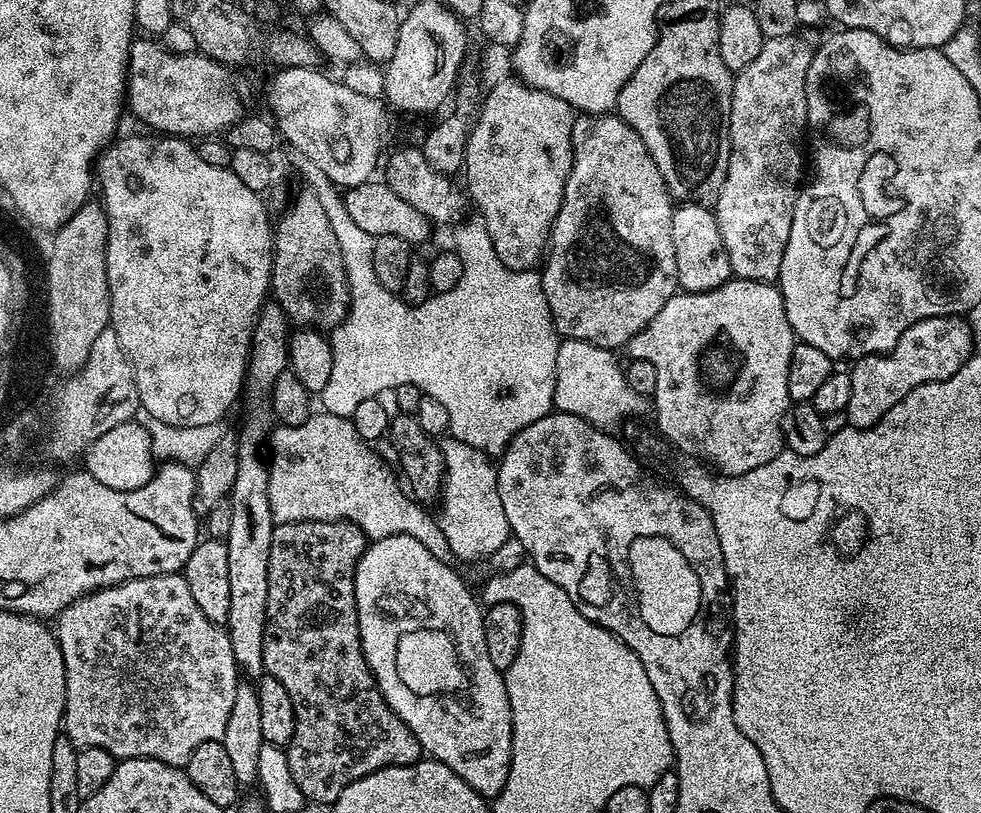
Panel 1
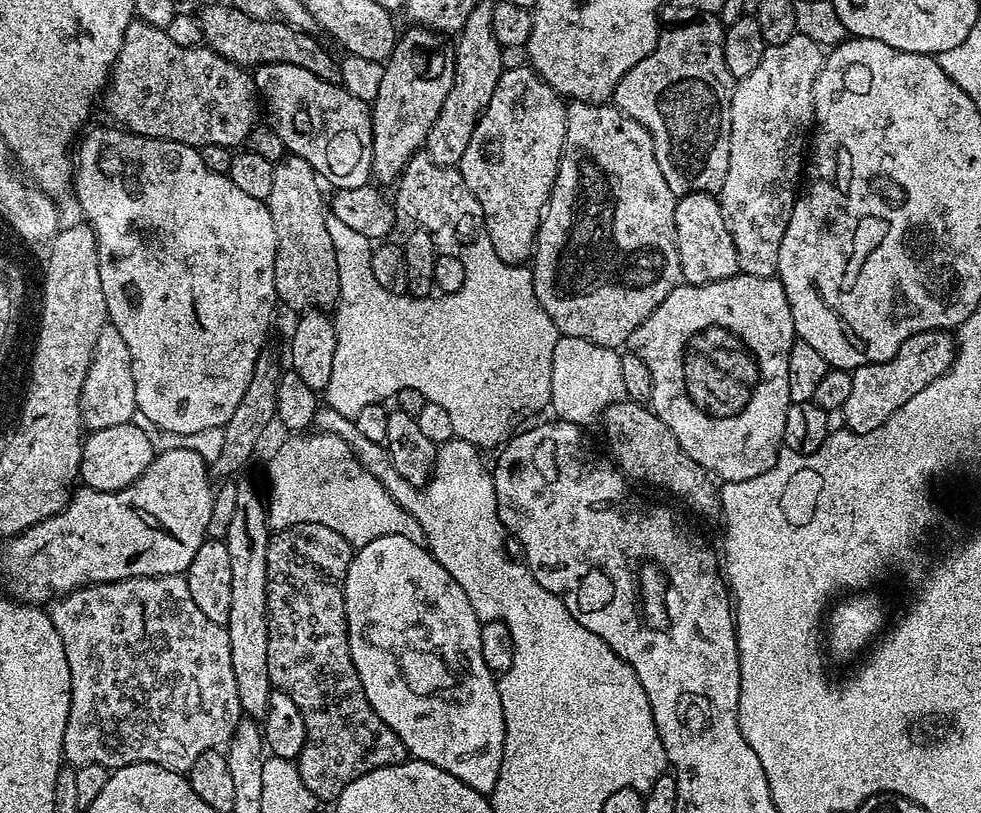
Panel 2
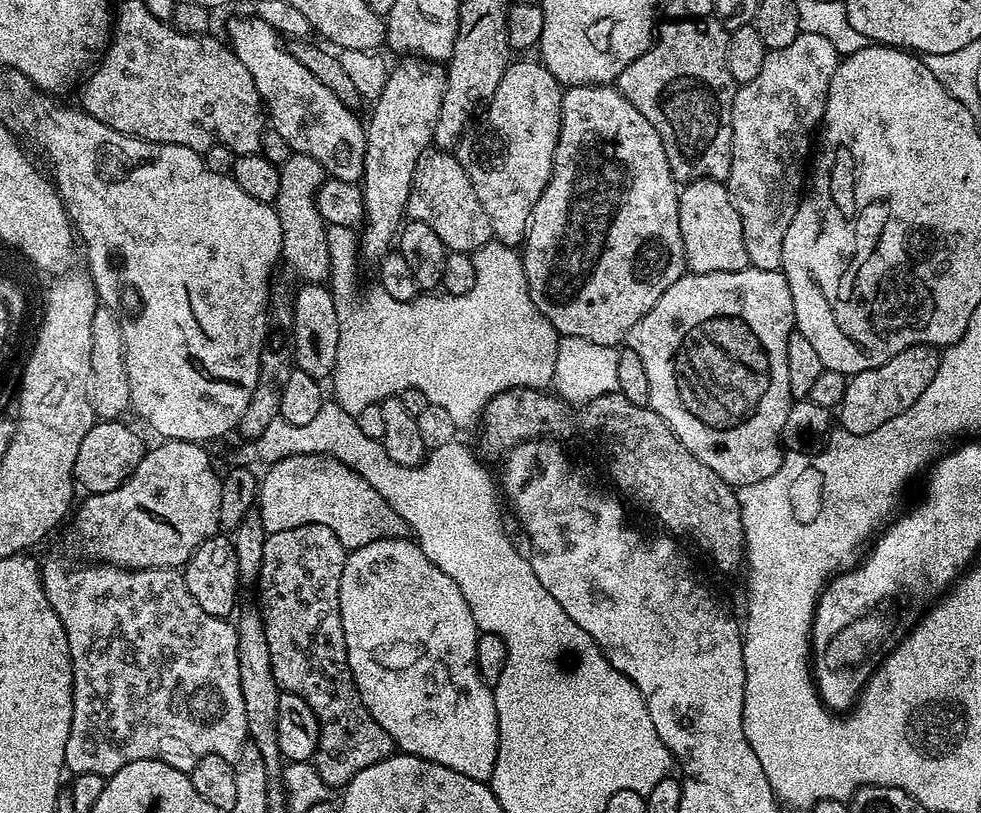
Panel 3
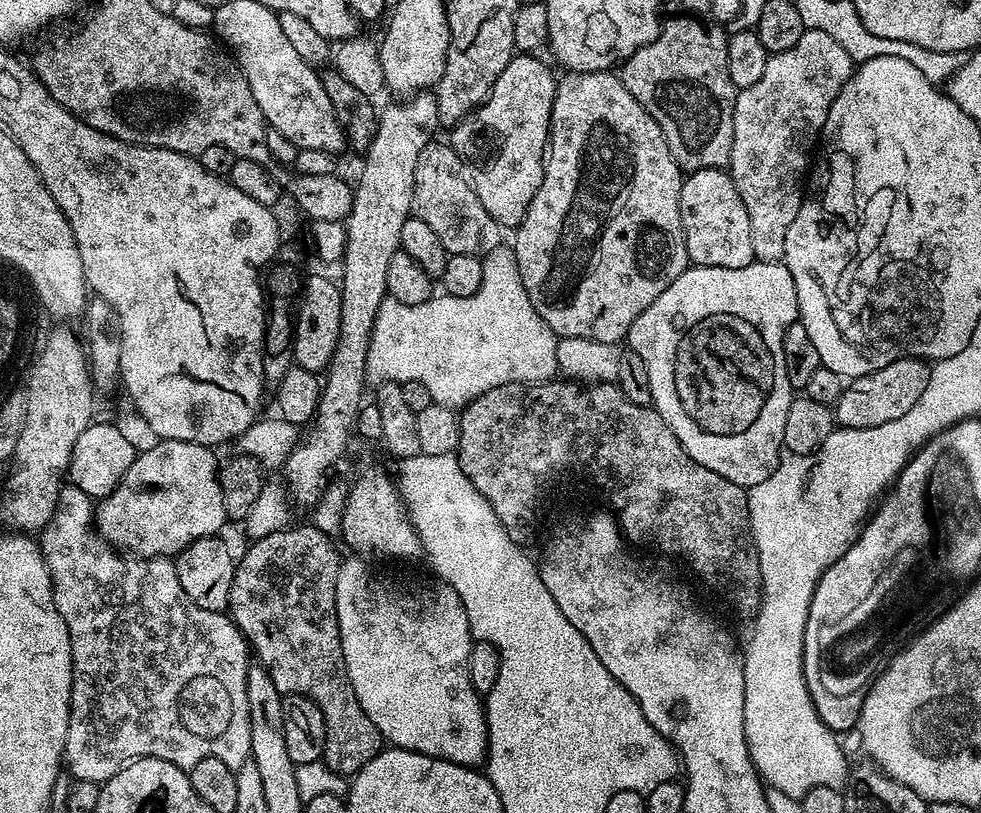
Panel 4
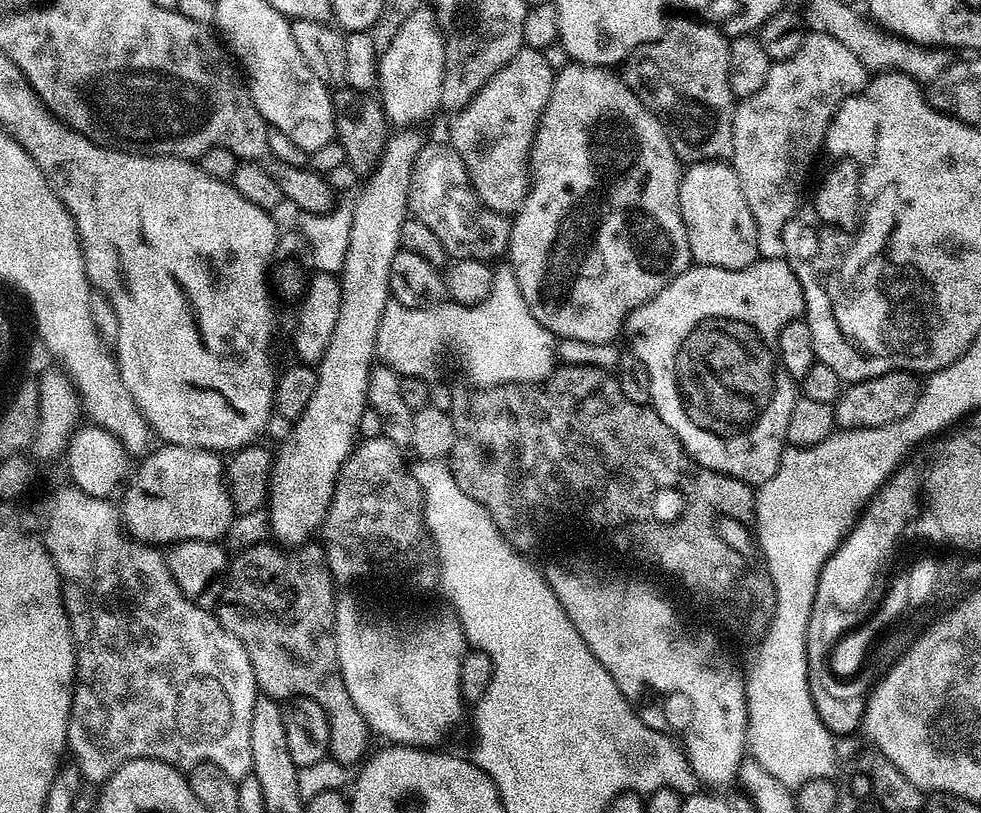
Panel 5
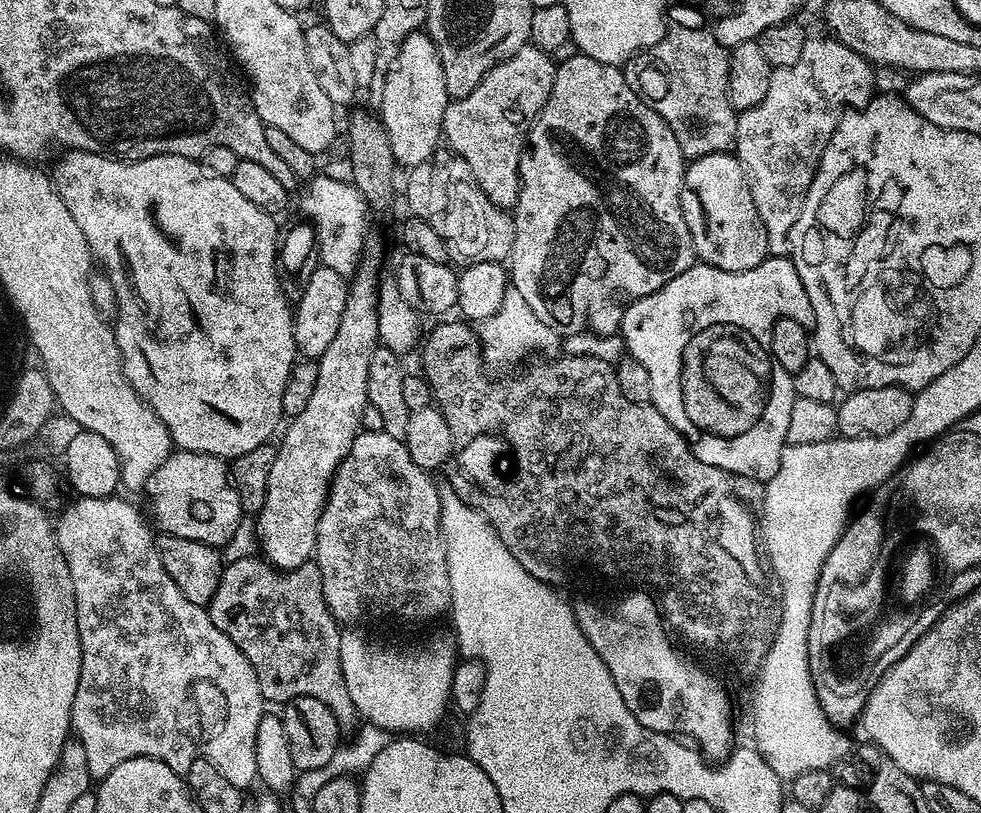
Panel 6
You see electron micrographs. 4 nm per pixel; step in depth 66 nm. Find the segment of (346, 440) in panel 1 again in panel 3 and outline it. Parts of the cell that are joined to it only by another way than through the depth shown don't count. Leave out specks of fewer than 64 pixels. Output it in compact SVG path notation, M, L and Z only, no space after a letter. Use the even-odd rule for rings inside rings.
M292 455L269 463L266 470L268 470L268 480L261 479L258 484L258 511L265 533L290 530L294 526L303 524L317 524L329 528L346 550L361 548L369 544L371 540L404 538L409 535L408 525L388 505L388 501L380 497L378 490L374 490L374 486L370 486L370 482L366 482L366 478L362 478L354 470L350 470L350 466L346 466L335 456Z

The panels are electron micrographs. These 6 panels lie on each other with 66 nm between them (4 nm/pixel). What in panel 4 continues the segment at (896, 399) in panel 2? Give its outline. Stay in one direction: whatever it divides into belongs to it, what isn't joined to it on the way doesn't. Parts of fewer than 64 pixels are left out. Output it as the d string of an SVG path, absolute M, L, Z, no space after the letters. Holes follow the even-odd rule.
M907 356L890 362L890 366L882 366L882 370L874 370L874 374L849 379L842 398L834 406L835 423L842 428L869 428L886 426L886 422L902 418L902 414L922 398L922 390L926 390L931 373L931 367L925 361Z

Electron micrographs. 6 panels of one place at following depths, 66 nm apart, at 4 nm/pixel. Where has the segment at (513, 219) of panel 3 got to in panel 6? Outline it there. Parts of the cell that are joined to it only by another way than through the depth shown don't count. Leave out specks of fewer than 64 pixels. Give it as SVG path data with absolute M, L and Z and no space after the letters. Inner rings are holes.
M529 42L518 54L501 64L495 64L466 94L466 98L452 100L444 115L443 139L447 147L470 166L470 174L478 182L482 194L505 210L516 207L520 196L520 156L528 143L528 132L550 98L556 77L556 64L549 53Z

